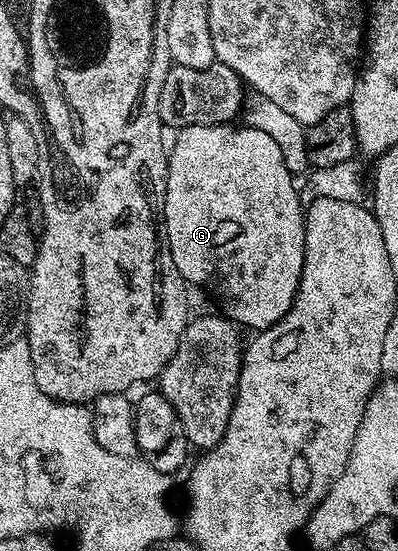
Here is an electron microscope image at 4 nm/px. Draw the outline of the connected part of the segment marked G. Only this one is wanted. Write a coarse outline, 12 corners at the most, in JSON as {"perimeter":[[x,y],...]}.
{"perimeter":[[178,128],[163,230],[188,284],[252,332],[305,261],[269,133]]}

